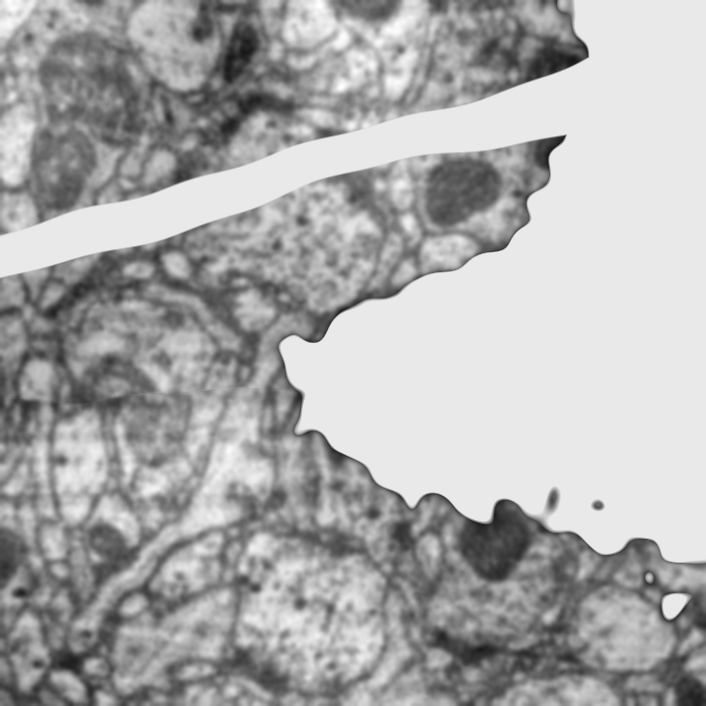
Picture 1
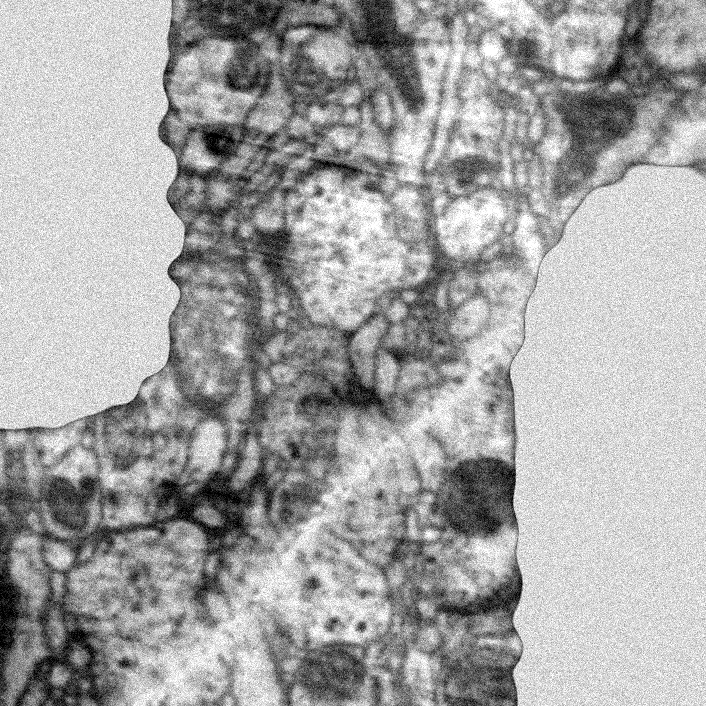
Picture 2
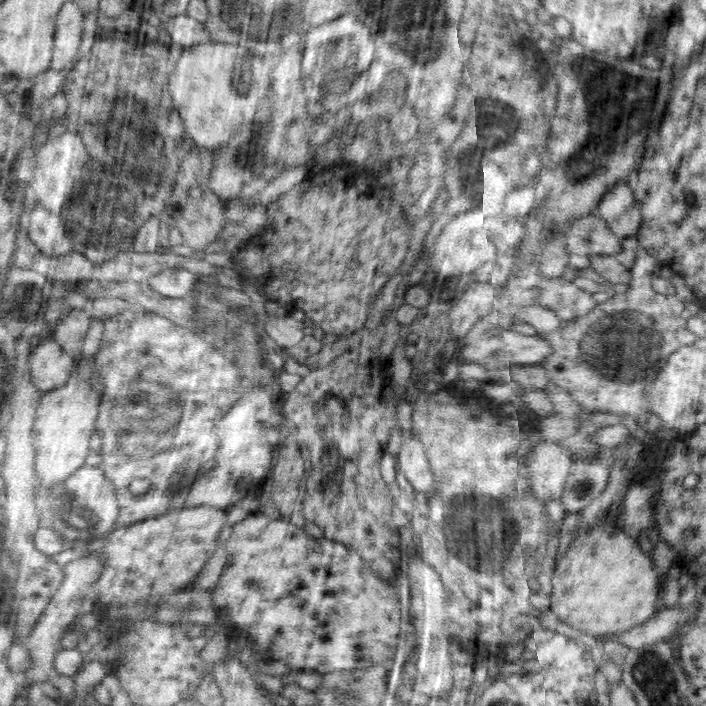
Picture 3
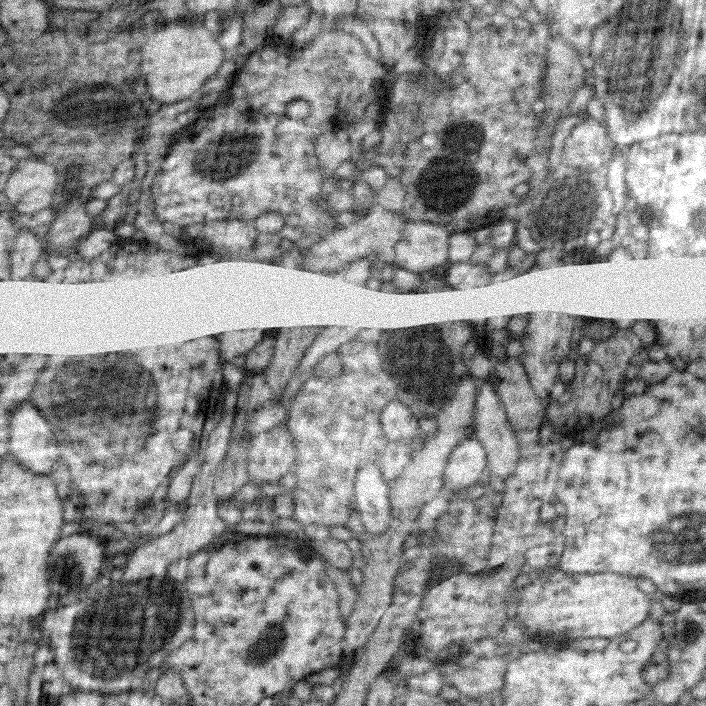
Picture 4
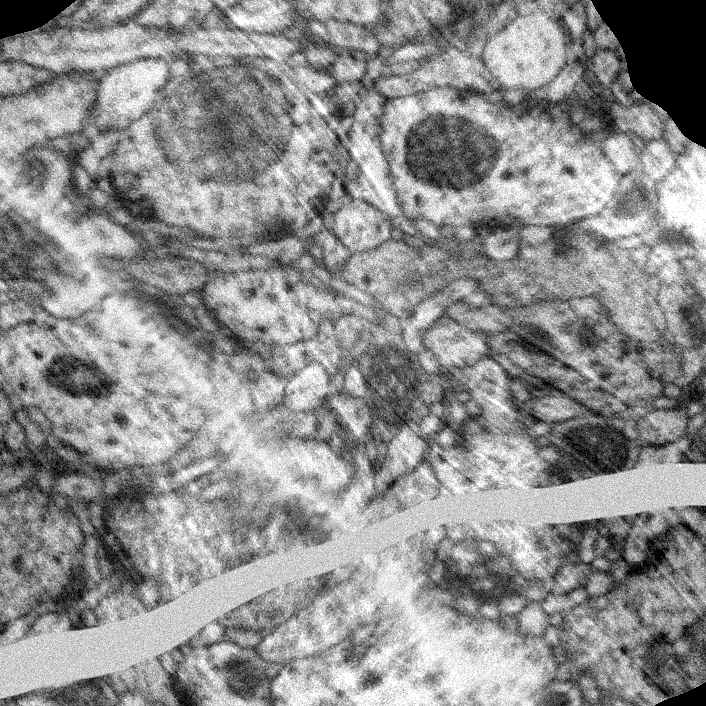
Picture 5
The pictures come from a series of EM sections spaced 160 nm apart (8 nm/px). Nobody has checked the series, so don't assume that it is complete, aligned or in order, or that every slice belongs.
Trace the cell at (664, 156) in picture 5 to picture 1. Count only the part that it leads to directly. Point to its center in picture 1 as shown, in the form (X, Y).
(309, 19)

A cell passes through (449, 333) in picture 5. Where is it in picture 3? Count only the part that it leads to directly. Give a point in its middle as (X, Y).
(467, 242)

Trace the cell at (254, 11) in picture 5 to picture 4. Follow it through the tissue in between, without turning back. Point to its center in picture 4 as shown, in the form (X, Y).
(27, 248)

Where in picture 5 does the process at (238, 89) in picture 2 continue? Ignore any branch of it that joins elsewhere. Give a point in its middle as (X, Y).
(529, 51)

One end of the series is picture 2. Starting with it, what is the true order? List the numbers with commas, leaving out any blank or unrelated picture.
2, 3, 1, 4, 5

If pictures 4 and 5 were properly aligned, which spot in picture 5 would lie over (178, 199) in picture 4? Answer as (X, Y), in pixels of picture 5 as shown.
(391, 136)

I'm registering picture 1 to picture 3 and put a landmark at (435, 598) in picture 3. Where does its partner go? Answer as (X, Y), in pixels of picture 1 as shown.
(436, 596)

